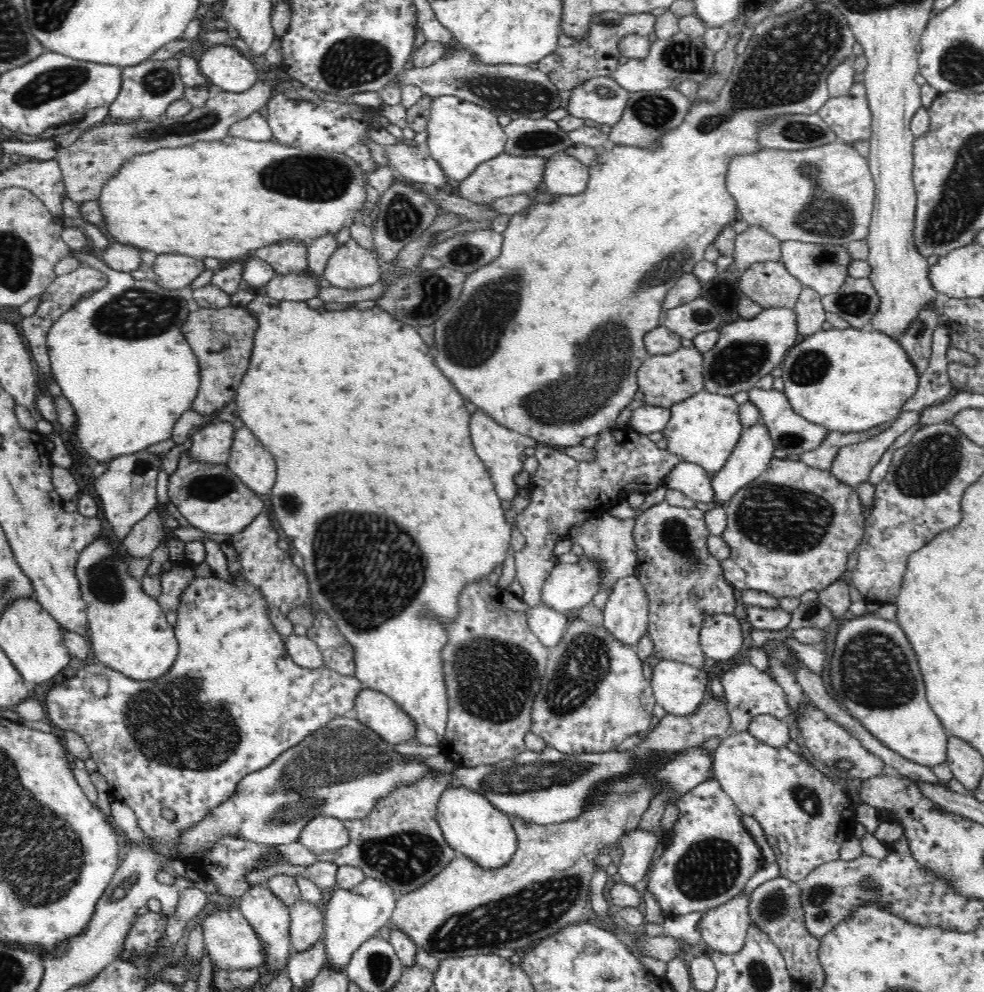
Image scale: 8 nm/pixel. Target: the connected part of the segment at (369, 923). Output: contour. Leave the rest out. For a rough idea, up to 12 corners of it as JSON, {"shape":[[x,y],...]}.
{"shape":[[381,881],[335,888],[323,907],[327,964],[346,971],[397,895]]}

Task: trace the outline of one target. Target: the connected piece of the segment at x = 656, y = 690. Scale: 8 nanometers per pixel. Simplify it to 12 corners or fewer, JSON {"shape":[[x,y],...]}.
{"shape":[[682,661],[658,662],[652,692],[666,712],[694,713],[709,675]]}

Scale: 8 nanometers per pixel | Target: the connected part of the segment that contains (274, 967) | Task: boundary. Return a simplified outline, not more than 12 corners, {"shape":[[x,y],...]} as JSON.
{"shape":[[248,885],[239,910],[261,937],[272,974],[287,974],[290,911],[268,888]]}

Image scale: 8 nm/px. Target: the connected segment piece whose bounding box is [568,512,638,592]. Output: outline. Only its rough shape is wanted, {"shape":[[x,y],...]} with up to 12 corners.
{"shape":[[608,512],[568,539],[601,564],[601,585],[635,574],[634,518]]}

